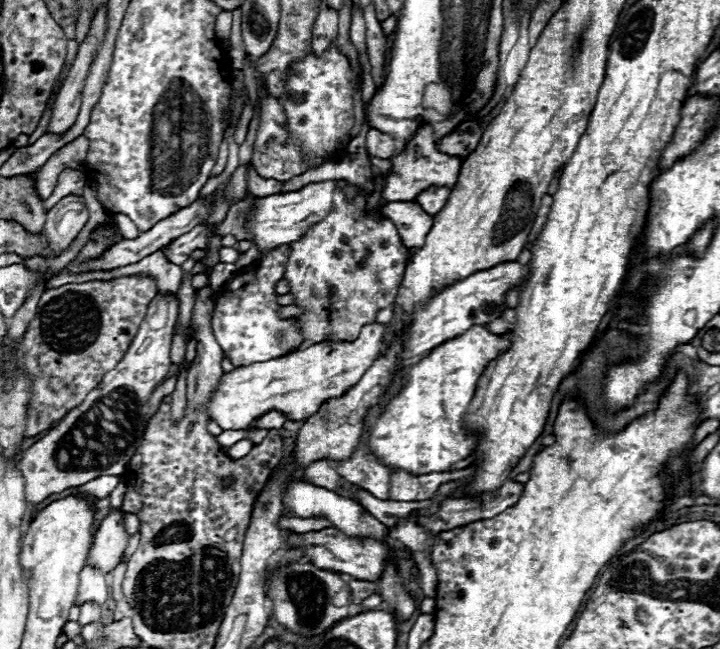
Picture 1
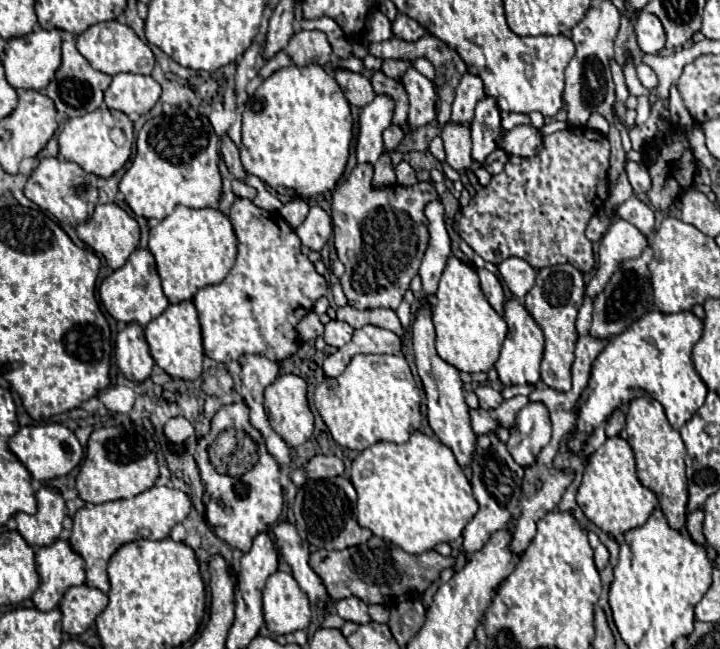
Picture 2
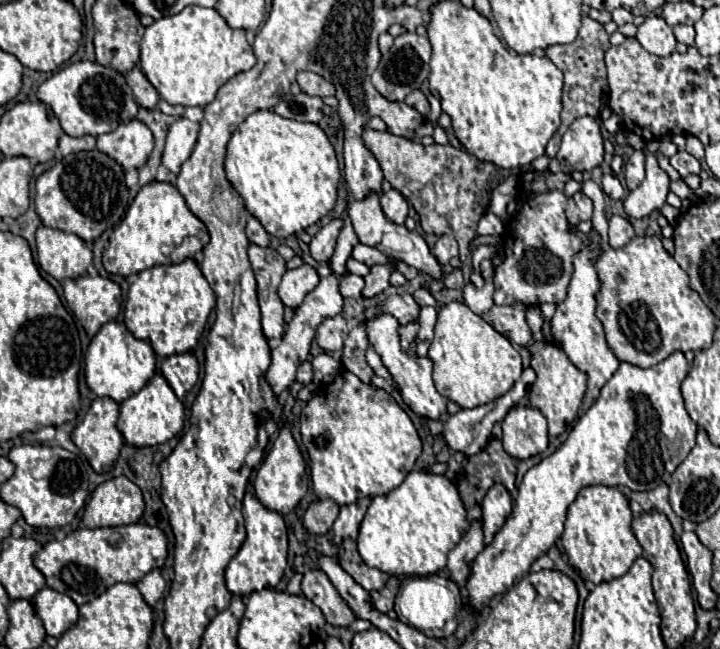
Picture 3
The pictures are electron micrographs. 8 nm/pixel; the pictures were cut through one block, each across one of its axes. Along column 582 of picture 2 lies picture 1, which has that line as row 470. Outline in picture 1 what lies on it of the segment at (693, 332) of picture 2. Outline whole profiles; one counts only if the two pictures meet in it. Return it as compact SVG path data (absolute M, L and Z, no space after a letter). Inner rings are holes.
M480 324L472 326L462 336L436 346L430 354L420 358L408 370L404 388L388 400L370 428L368 450L372 450L374 458L384 462L384 466L420 476L430 472L446 472L452 464L470 456L476 440L464 436L462 414L466 412L488 362L508 346L508 338L492 334L488 324Z

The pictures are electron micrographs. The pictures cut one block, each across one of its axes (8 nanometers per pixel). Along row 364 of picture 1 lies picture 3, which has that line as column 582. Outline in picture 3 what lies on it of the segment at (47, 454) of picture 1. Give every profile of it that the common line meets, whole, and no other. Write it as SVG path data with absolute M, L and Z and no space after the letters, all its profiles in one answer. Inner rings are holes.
M590 116L574 120L568 126L568 132L562 136L556 158L562 166L562 172L584 172L600 166L604 160L604 148L598 120Z

